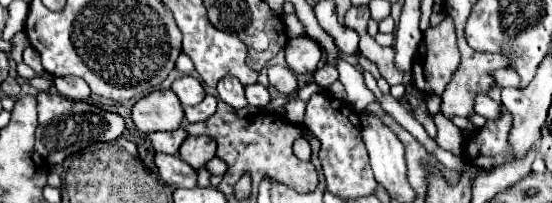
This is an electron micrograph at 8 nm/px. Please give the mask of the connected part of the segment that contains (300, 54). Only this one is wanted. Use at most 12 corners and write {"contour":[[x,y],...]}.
{"contour":[[310,37],[286,43],[294,73],[314,73],[322,51]]}

